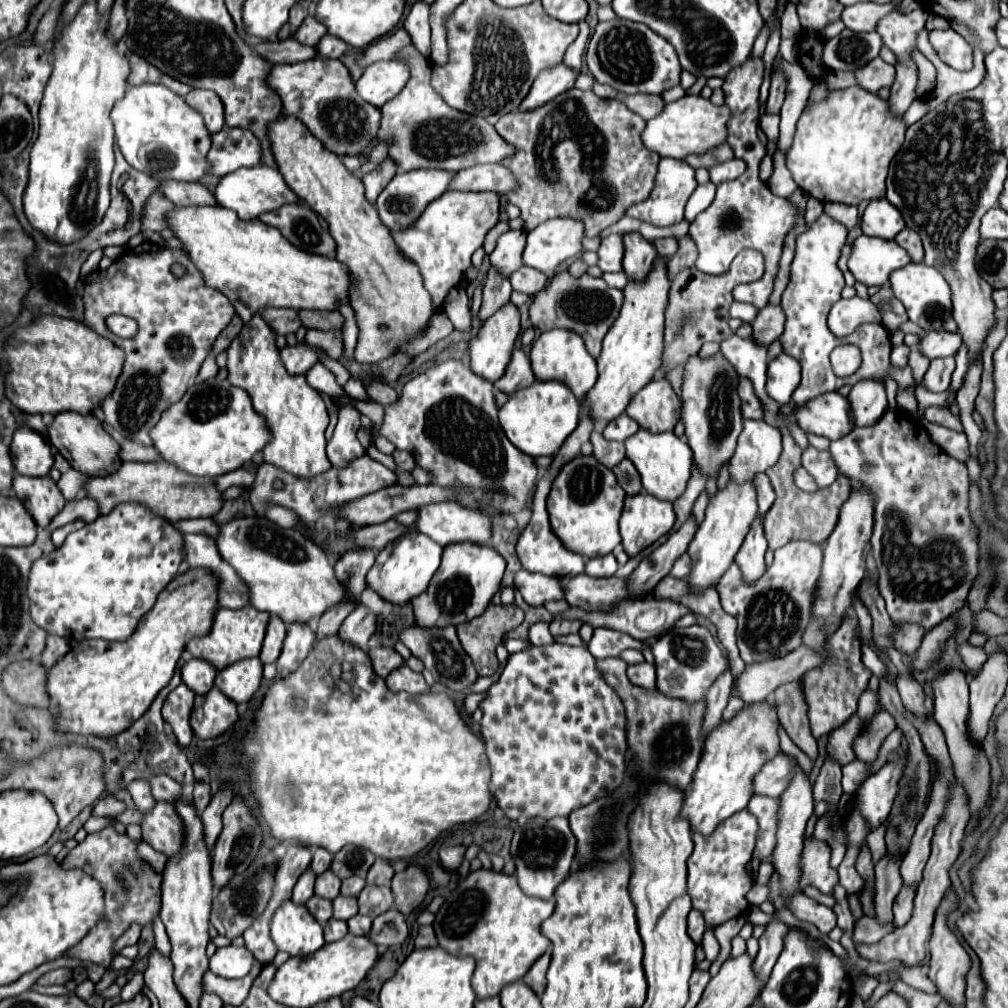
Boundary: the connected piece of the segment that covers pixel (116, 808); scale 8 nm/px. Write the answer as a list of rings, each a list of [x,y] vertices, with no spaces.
[[[106,795],[104,799],[100,799],[92,811],[92,815],[96,817],[116,817],[122,811],[126,811],[124,801],[118,801],[114,795]]]

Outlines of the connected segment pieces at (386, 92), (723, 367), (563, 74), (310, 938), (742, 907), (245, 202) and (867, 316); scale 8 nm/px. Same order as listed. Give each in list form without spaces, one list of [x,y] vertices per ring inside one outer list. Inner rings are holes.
[[[394,57],[390,61],[376,61],[374,65],[368,65],[356,81],[356,91],[364,101],[382,107],[386,101],[396,97],[408,77],[410,69],[402,59]]]
[[[720,353],[706,361],[696,355],[686,363],[682,387],[682,421],[686,425],[686,437],[694,453],[694,461],[706,475],[718,473],[722,463],[728,461],[736,449],[736,439],[742,431],[740,397],[736,393],[736,387],[738,373]]]
[[[558,63],[550,69],[544,69],[534,79],[534,85],[532,85],[530,93],[526,95],[526,99],[522,101],[520,109],[536,109],[536,107],[544,105],[546,101],[558,97],[560,93],[572,89],[576,77],[578,77],[578,73],[574,73],[574,69],[566,69],[566,65],[562,65],[562,63]]]
[[[292,901],[278,907],[270,933],[276,947],[290,955],[310,955],[324,945],[322,925],[310,915],[306,905],[294,905]]]
[[[742,809],[734,813],[734,817],[728,817],[710,837],[692,833],[694,851],[688,859],[688,893],[692,897],[692,907],[702,913],[710,927],[718,927],[728,919],[740,917],[750,907],[746,893],[752,889],[754,881],[748,875],[746,865],[752,859],[756,833],[758,821],[748,809]]]
[[[258,165],[252,169],[238,169],[234,173],[224,175],[220,179],[214,195],[222,207],[236,211],[240,219],[248,219],[248,221],[258,219],[262,213],[280,209],[282,205],[300,203],[298,195],[294,191],[290,191],[288,185],[284,183],[280,171],[276,167],[268,167],[268,165]]]
[[[852,297],[852,299],[840,299],[828,317],[828,327],[836,337],[850,335],[858,325],[862,323],[882,323],[880,311],[876,305],[868,299]]]

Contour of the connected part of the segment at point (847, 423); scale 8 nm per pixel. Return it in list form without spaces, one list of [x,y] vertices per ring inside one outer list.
[[[824,393],[794,409],[798,427],[804,433],[840,439],[854,427],[850,403],[840,393]]]

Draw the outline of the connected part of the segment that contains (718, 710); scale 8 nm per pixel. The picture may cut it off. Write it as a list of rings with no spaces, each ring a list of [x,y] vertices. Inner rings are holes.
[[[726,671],[706,693],[706,717],[704,717],[702,737],[706,737],[722,721],[722,711],[728,705],[730,691],[732,691],[732,675],[730,671]]]

